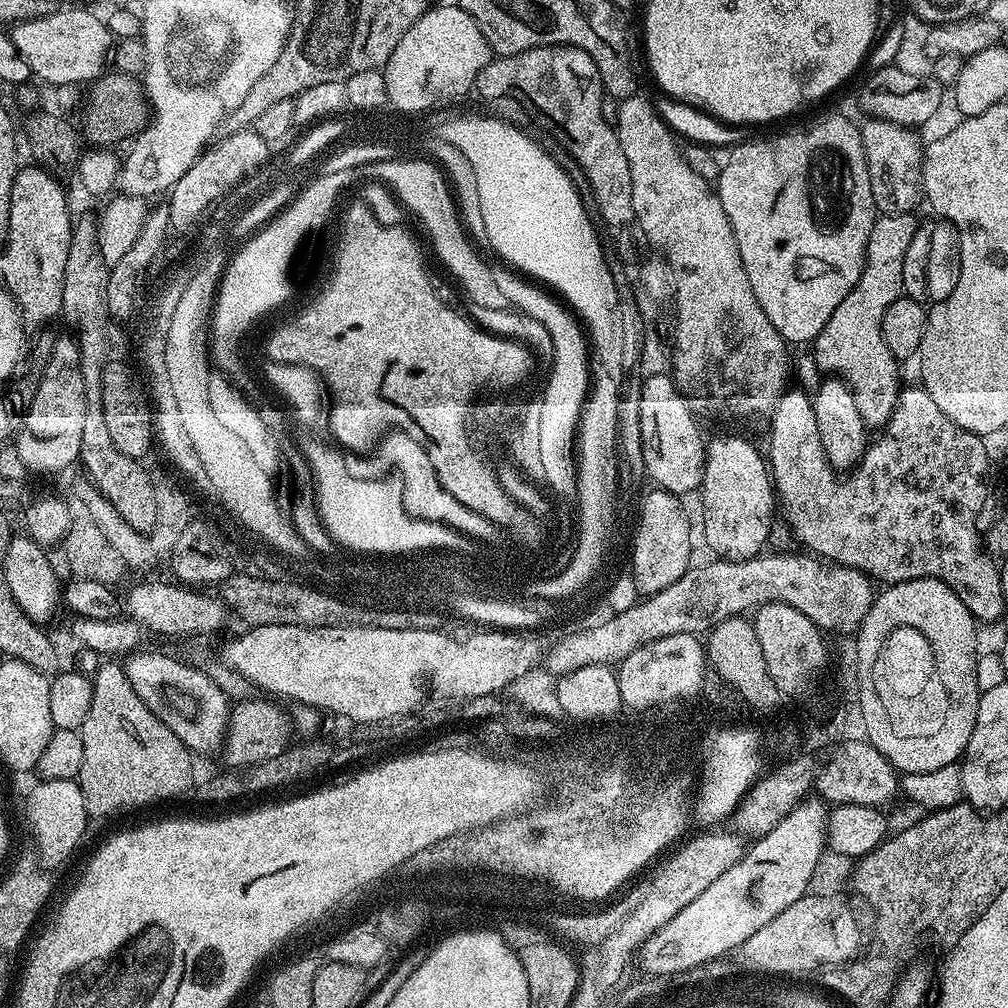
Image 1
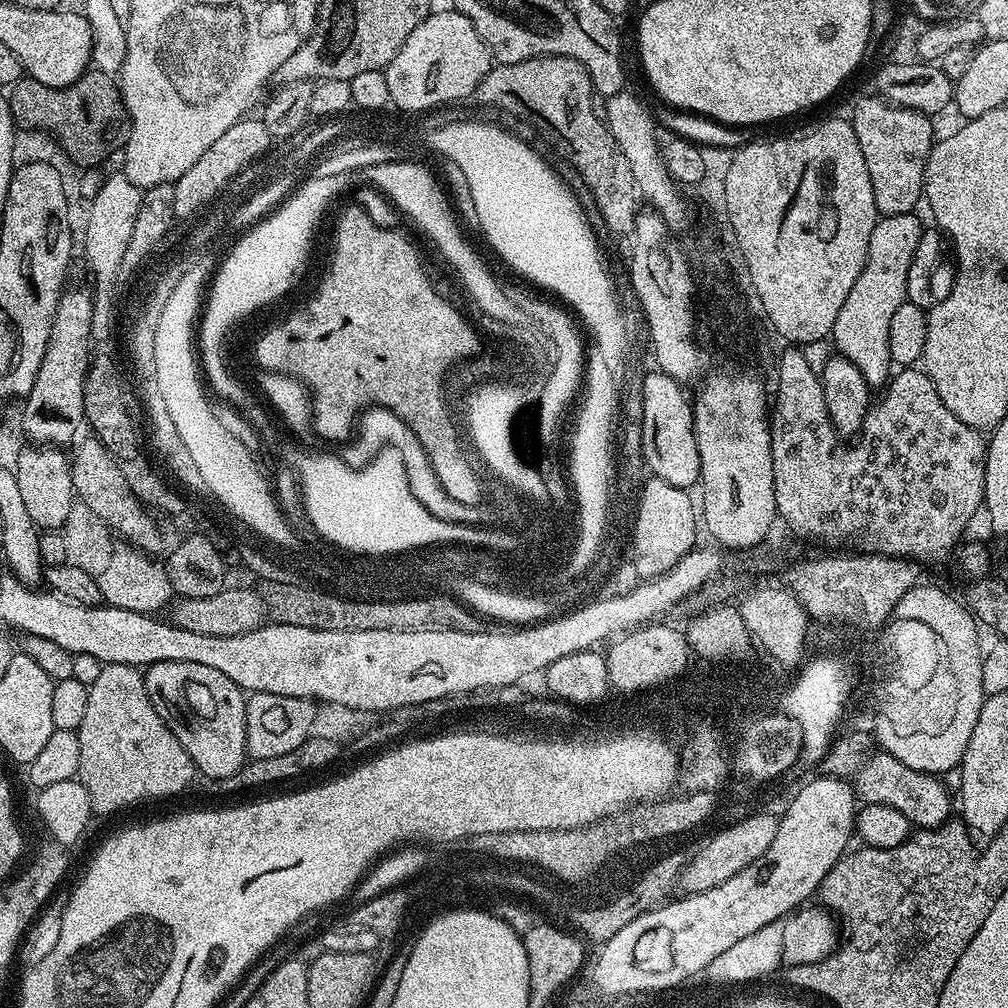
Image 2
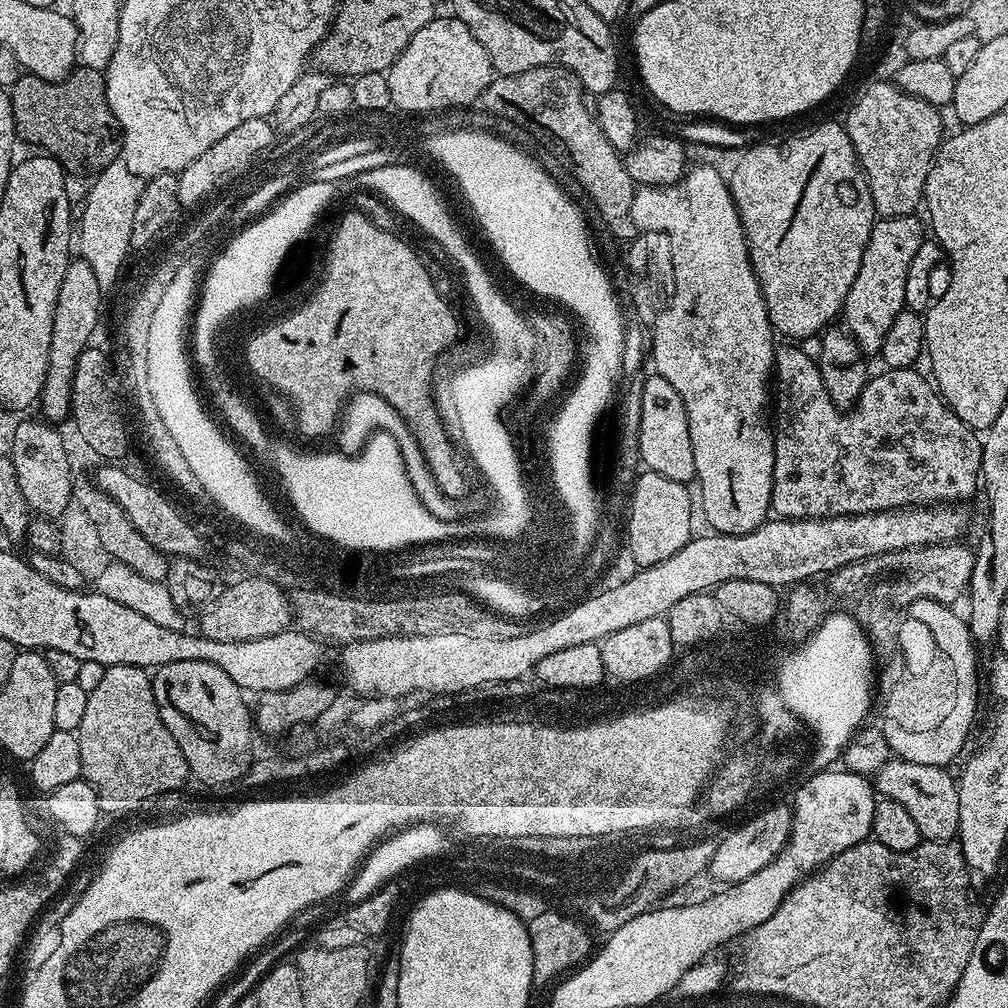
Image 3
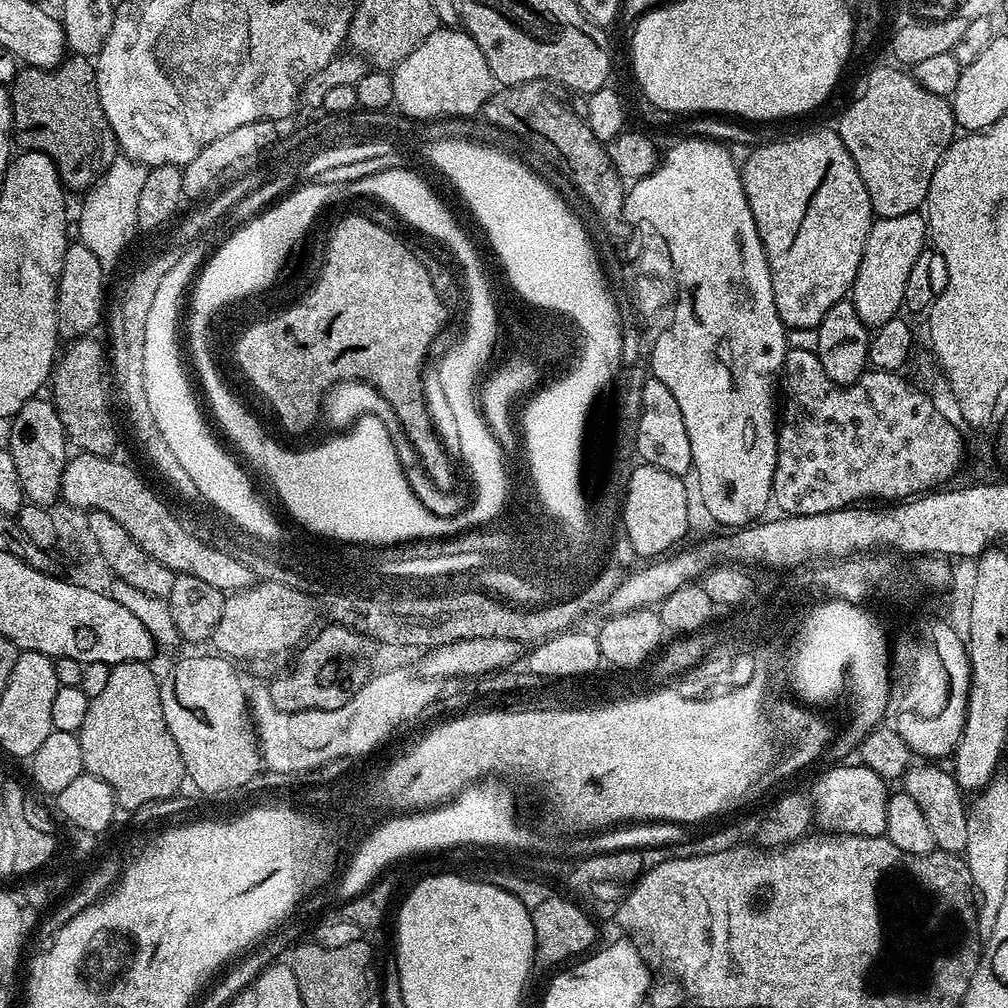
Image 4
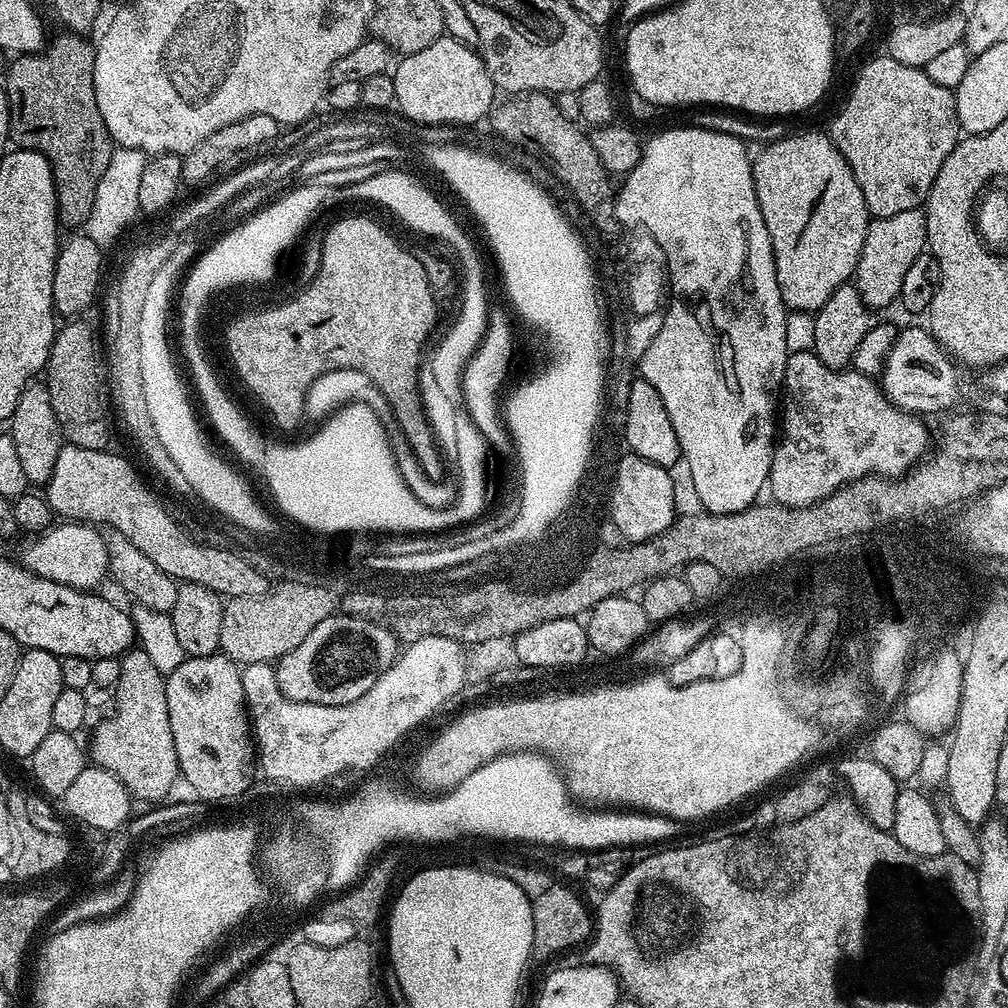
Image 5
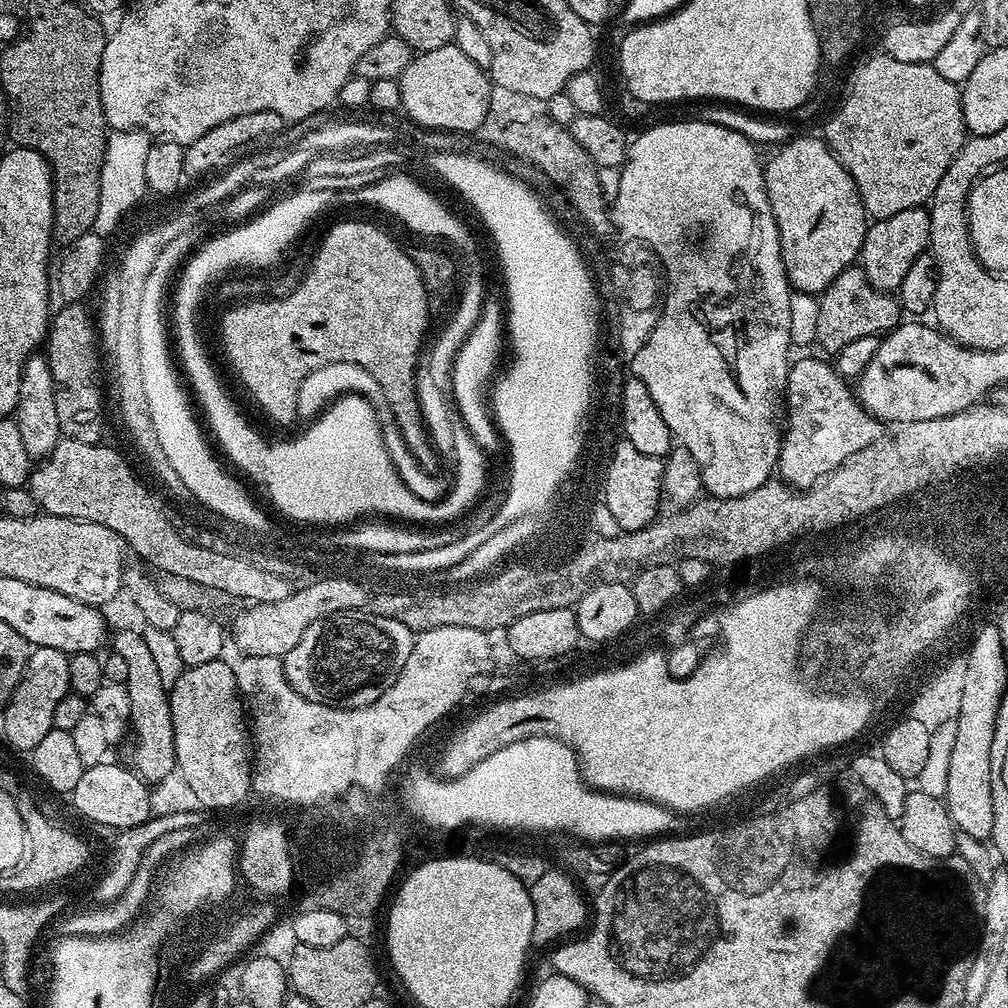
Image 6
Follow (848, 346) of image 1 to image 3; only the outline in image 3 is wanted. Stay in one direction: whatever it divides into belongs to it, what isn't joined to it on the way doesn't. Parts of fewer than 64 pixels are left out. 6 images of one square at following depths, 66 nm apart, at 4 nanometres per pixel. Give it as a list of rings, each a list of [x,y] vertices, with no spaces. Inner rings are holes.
[[[919,215],[910,216],[885,216],[877,219],[876,225],[870,230],[870,242],[866,242],[866,250],[862,254],[862,266],[858,266],[858,278],[854,278],[854,286],[850,286],[850,294],[846,294],[846,302],[842,313],[843,327],[855,338],[860,347],[860,351],[865,354],[879,353],[882,342],[886,342],[886,330],[890,330],[890,326],[894,323],[894,318],[898,318],[900,312],[905,311],[904,299],[906,298],[906,273],[910,271],[910,261],[914,259],[914,254],[918,254],[918,246],[922,246],[922,242],[926,239],[926,224],[923,219],[919,220]]]

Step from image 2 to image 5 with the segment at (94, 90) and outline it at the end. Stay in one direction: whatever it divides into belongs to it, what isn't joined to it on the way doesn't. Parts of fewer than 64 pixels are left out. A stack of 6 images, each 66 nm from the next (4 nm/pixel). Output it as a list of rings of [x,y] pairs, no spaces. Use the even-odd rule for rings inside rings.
[[[63,34],[47,41],[39,52],[20,54],[9,63],[6,69],[3,91],[8,94],[8,134],[16,148],[40,152],[52,167],[52,177],[56,187],[56,207],[58,220],[68,230],[76,230],[87,225],[90,210],[94,208],[94,190],[114,151],[114,141],[102,122],[98,110],[98,98],[94,94],[94,58],[96,50],[93,41],[80,34]]]

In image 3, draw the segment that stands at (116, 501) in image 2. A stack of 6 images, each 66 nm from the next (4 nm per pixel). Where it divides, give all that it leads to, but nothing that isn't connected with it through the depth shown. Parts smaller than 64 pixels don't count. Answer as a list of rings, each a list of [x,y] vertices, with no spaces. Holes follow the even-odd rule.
[[[77,479],[72,490],[72,498],[75,504],[86,512],[90,522],[98,530],[99,541],[105,548],[105,554],[115,563],[130,566],[130,570],[134,570],[134,574],[142,574],[142,578],[167,581],[169,557],[154,546],[150,546],[150,542],[146,542],[146,538],[142,538],[142,534],[138,534],[134,522],[130,522],[130,518],[126,518],[126,514],[118,506],[118,502],[114,502],[114,498],[110,498],[101,488],[97,488],[91,479]]]

